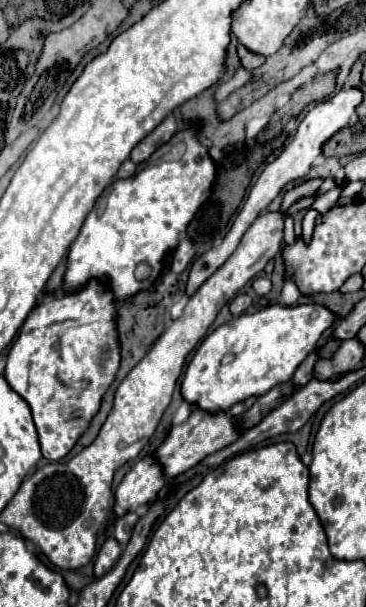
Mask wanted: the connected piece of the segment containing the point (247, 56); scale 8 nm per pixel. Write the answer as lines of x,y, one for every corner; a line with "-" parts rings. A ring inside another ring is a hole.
239,45
239,57
241,57
241,65
245,69
255,69
259,65
263,65
265,57
259,57
259,53
251,53
249,49
243,49
243,45

